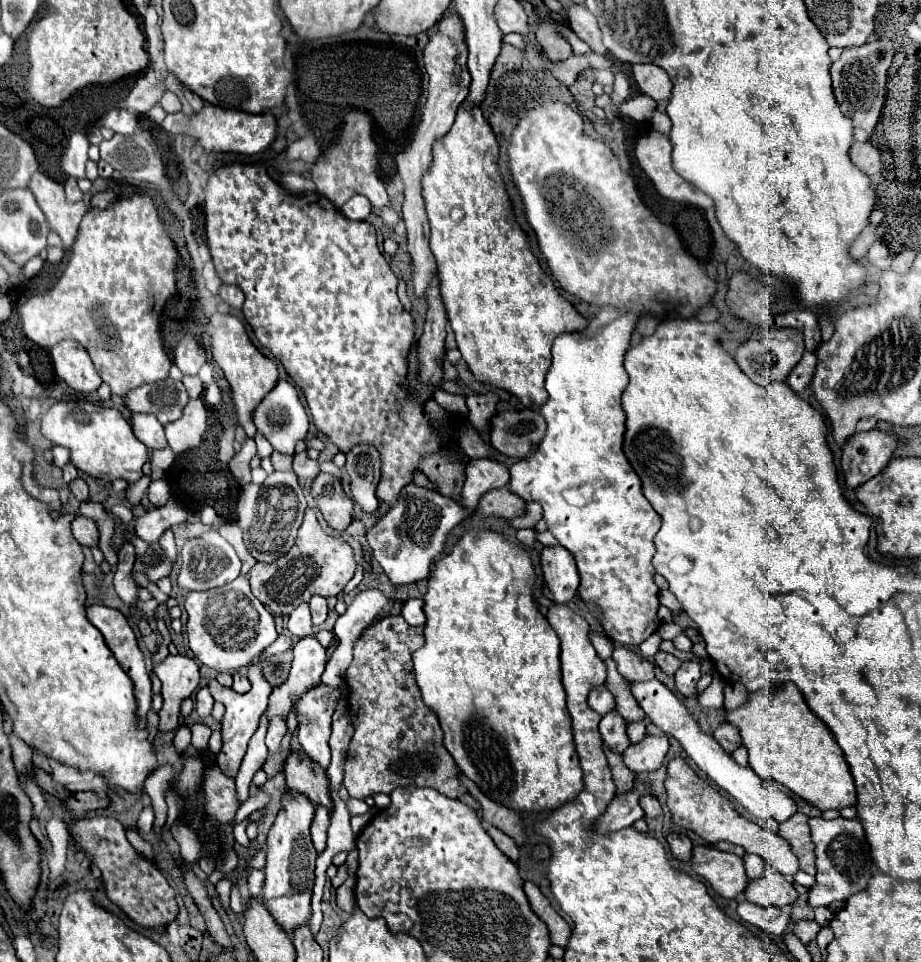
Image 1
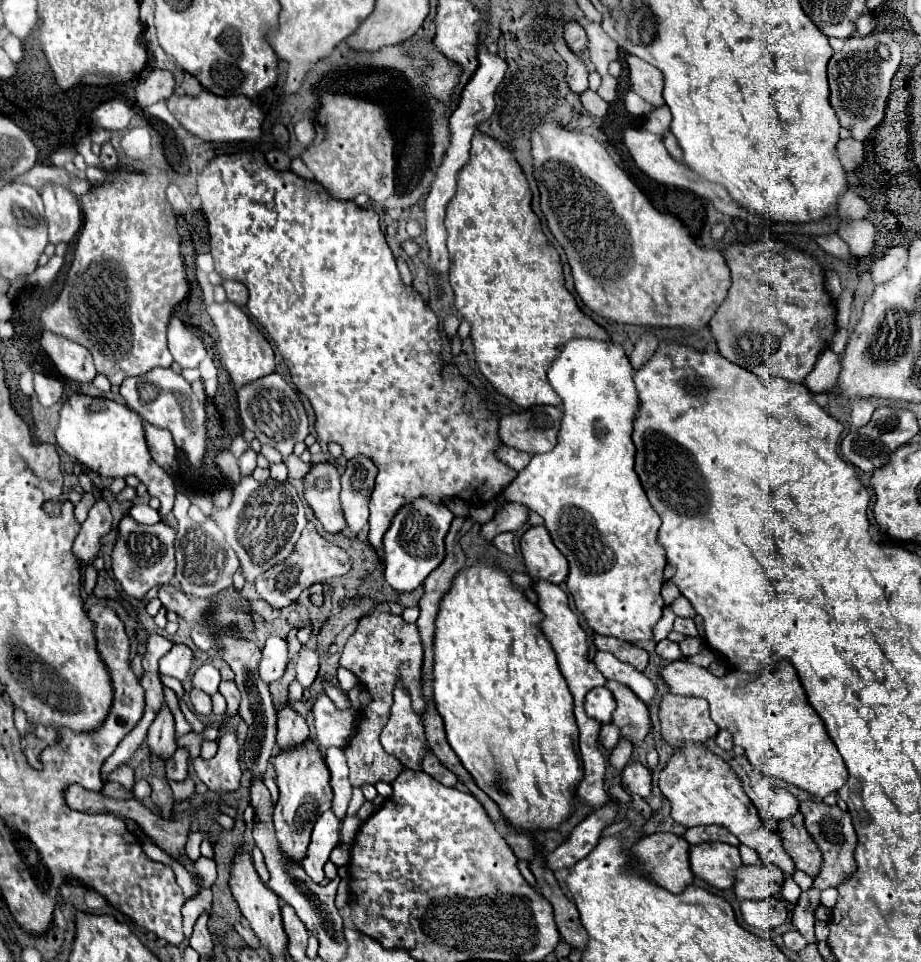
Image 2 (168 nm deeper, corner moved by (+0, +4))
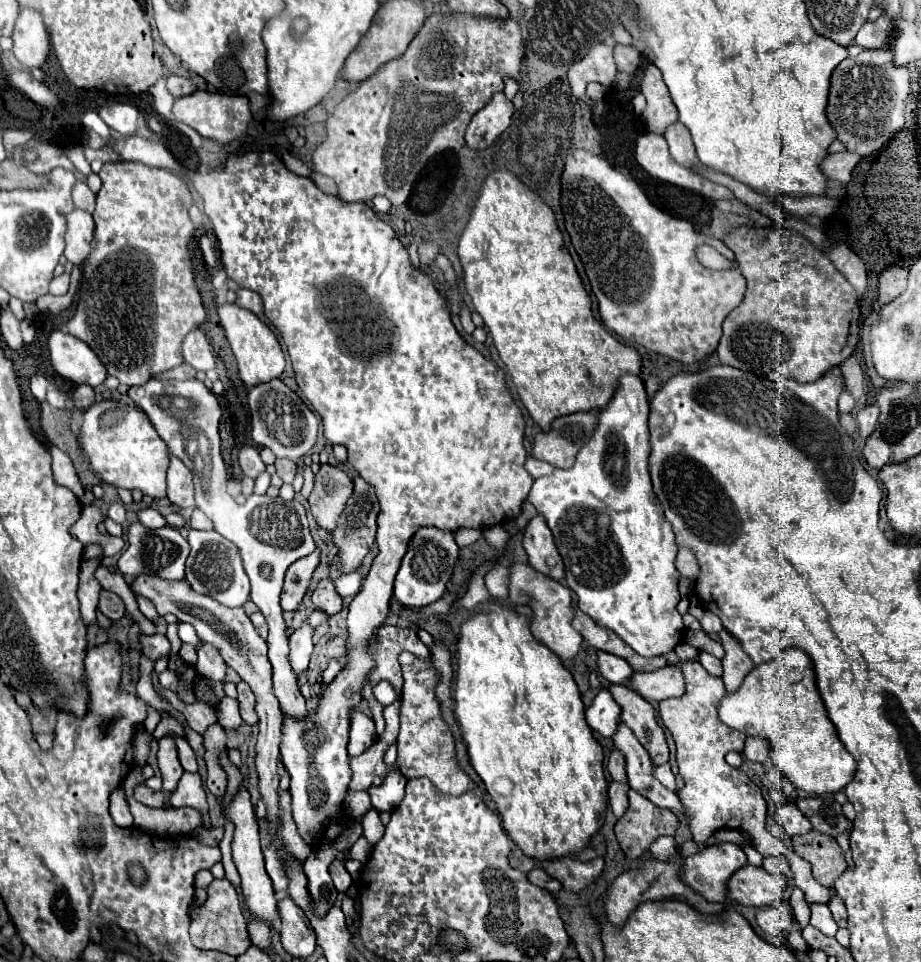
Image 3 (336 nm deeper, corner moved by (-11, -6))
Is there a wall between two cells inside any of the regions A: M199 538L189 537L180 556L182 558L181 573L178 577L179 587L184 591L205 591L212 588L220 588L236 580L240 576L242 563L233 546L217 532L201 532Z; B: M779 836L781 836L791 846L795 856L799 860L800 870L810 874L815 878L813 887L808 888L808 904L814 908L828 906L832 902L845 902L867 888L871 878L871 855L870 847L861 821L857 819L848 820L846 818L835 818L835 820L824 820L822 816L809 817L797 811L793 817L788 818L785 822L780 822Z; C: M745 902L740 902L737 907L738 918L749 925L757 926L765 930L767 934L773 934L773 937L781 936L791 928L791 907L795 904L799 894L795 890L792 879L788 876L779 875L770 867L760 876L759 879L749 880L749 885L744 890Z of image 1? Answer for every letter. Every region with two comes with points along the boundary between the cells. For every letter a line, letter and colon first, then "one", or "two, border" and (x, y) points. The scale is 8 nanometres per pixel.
A: one
B: two, border (809, 818), (807, 822), (815, 857), (814, 877)
C: two, border (746, 901), (748, 900), (760, 905), (781, 907), (789, 911)

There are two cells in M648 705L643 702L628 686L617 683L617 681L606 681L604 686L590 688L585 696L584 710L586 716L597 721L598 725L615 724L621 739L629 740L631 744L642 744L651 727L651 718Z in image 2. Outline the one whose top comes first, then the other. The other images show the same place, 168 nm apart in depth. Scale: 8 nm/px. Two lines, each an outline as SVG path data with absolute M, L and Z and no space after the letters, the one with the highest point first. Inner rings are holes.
M614 680L606 681L604 685L615 699L616 708L612 714L612 724L617 726L621 739L629 740L633 745L642 744L652 728L649 706L628 686Z
M604 686L590 688L585 696L584 710L586 716L597 721L598 725L612 723L612 714L616 703L613 694Z

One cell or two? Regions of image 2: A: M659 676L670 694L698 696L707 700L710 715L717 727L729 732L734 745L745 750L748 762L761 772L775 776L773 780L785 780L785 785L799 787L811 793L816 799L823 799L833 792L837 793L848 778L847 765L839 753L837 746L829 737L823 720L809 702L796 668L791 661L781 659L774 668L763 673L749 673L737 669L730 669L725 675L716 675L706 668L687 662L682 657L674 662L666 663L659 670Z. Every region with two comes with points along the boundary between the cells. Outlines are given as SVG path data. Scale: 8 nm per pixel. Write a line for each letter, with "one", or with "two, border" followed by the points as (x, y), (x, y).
A: one

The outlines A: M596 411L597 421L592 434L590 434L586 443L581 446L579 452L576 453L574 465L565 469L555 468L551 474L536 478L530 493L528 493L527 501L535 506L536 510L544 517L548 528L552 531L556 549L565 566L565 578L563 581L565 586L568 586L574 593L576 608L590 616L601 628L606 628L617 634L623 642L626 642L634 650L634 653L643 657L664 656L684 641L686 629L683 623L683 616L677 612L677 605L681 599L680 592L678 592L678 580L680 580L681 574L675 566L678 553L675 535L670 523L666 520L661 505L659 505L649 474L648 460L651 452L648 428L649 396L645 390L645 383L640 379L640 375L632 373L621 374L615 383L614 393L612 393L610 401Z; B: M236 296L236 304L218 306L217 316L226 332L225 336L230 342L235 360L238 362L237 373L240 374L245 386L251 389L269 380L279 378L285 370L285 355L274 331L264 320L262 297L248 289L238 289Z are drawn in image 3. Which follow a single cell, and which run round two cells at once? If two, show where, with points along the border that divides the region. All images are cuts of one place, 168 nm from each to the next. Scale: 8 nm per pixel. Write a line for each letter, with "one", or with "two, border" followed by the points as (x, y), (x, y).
A: one
B: two, border (235, 304), (249, 311), (263, 318)

